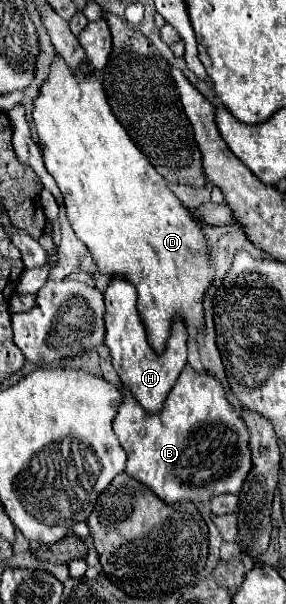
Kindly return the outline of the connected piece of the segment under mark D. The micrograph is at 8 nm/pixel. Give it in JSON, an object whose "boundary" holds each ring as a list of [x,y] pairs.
{"boundary":[[[56,56],[50,76],[42,86],[40,96],[34,100],[32,120],[38,130],[46,170],[54,176],[64,196],[66,214],[76,238],[86,244],[100,274],[108,276],[110,280],[124,278],[136,288],[138,314],[146,326],[148,344],[154,348],[154,352],[162,354],[166,350],[174,318],[182,318],[184,326],[192,326],[194,334],[204,332],[206,324],[202,302],[208,290],[214,286],[216,276],[208,236],[204,234],[202,224],[180,202],[180,198],[172,194],[164,178],[142,156],[126,134],[124,126],[114,118],[100,80],[94,74],[72,76],[64,60]]]}

